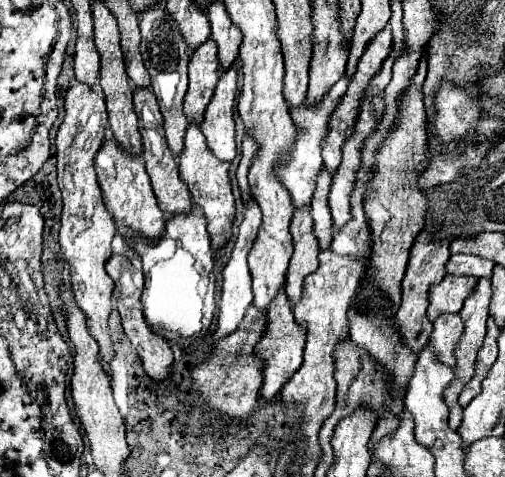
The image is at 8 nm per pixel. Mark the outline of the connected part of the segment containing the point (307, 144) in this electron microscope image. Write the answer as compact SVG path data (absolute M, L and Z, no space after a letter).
M343 74L339 84L335 84L335 88L331 88L331 92L323 98L323 104L317 104L315 108L307 108L307 102L305 102L299 108L295 108L295 112L291 112L291 118L295 118L295 126L297 126L297 142L295 142L295 148L289 152L289 158L285 158L281 162L281 166L277 168L277 176L281 178L283 186L291 192L295 210L303 208L311 202L311 196L313 196L315 184L317 184L317 176L323 170L321 148L329 134L329 120L331 120L331 114L335 112L337 104L341 104L343 94L347 92L347 84L349 84L349 80Z

